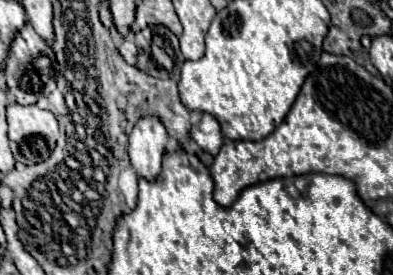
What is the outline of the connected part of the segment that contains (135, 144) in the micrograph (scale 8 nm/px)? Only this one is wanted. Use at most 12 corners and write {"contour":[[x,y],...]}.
{"contour":[[144,115],[130,133],[130,163],[140,177],[160,173],[168,131]]}

